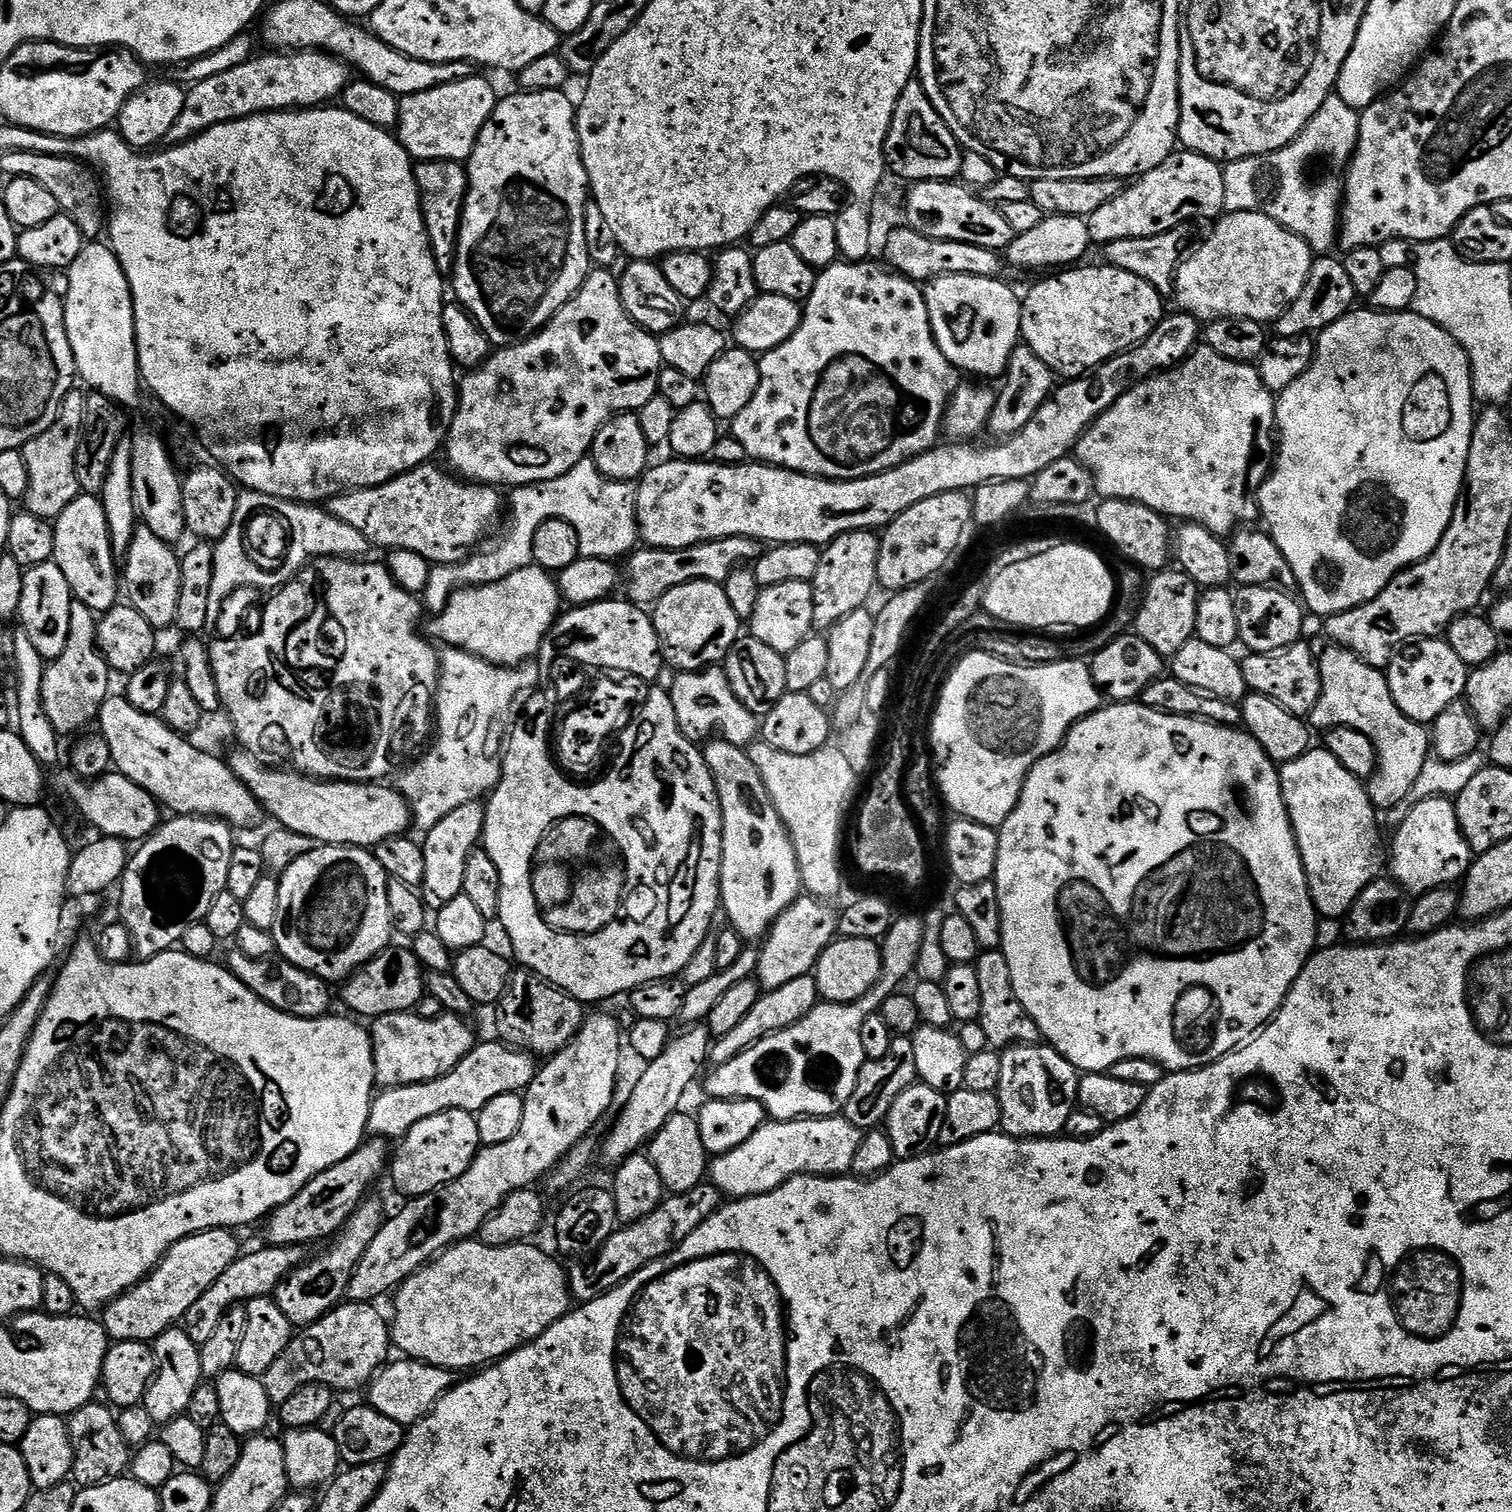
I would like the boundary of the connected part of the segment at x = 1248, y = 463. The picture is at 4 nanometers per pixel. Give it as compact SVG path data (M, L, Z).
M1198 346L1181 364L1173 368L1156 373L1139 380L1133 388L1128 389L1110 410L1106 410L1084 431L1084 437L1076 443L1074 449L1075 459L1085 464L1095 478L1096 490L1101 497L1110 500L1132 500L1135 504L1146 506L1150 510L1159 512L1165 518L1177 516L1177 521L1202 524L1206 530L1221 538L1231 537L1232 533L1241 526L1248 526L1252 519L1260 516L1258 493L1264 485L1264 480L1274 463L1278 447L1278 433L1276 431L1276 401L1277 397L1262 382L1260 370L1256 364L1243 364L1234 362L1230 358L1222 358L1215 350L1206 346Z

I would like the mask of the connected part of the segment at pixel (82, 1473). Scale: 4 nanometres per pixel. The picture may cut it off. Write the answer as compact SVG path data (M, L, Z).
M104 1402L87 1404L72 1413L68 1420L68 1433L74 1450L71 1479L77 1485L93 1488L107 1480L119 1480L129 1471L130 1446L126 1438L122 1438L116 1418L117 1413Z

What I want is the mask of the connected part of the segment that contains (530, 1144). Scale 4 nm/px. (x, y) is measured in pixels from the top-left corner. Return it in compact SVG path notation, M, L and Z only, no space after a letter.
M607 1011L596 1012L587 1017L578 1034L563 1050L547 1061L548 1064L537 1071L532 1085L523 1093L524 1117L522 1126L518 1126L518 1134L510 1138L510 1142L502 1142L498 1146L484 1146L476 1153L472 1165L454 1182L442 1186L433 1192L421 1196L413 1196L397 1216L389 1215L384 1225L374 1234L374 1242L366 1246L366 1254L362 1254L362 1262L354 1270L350 1278L347 1299L357 1304L379 1301L379 1296L395 1293L396 1289L423 1268L446 1248L471 1240L480 1231L480 1227L506 1202L510 1194L520 1188L531 1188L544 1175L551 1173L560 1161L585 1139L584 1136L604 1115L616 1096L616 1082L619 1074L619 1050L622 1045L622 1028L615 1020L616 1016Z

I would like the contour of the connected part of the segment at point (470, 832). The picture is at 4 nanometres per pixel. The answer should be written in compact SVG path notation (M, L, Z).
M479 799L458 806L438 826L427 829L425 840L422 840L424 857L426 858L426 874L422 885L424 903L429 909L439 910L446 902L454 902L454 898L462 895L466 878L466 858L481 843L484 835L485 805Z

